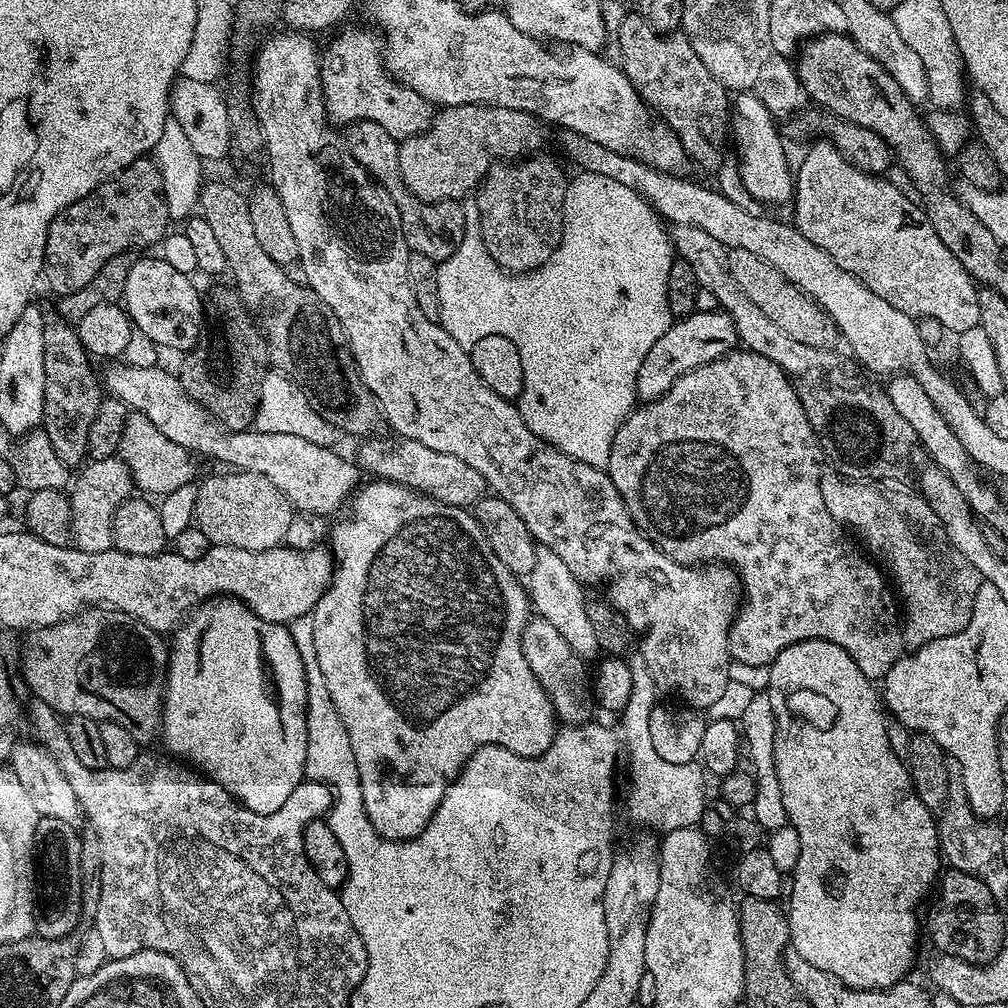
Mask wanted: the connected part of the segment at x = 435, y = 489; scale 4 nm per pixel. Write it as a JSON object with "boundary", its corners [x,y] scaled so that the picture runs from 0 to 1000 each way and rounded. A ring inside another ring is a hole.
{"boundary":[[[377,435],[362,436],[357,444],[355,460],[360,467],[362,464],[366,468],[366,473],[395,479],[410,488],[428,493],[436,501],[467,502],[481,491],[482,481],[474,466],[470,466],[470,462],[462,462],[462,458],[458,458],[456,454],[450,454],[448,450],[438,450],[435,446],[427,446],[427,442],[419,442],[419,438],[400,435],[373,436]]]}

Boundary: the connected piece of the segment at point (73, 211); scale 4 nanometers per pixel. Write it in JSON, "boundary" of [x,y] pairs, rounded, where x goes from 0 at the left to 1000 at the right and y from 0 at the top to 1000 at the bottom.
{"boundary":[[[151,157],[137,158],[52,217],[44,245],[46,278],[48,274],[48,282],[57,295],[81,288],[114,254],[130,251],[130,246],[158,243],[169,230],[167,222],[158,165]]]}

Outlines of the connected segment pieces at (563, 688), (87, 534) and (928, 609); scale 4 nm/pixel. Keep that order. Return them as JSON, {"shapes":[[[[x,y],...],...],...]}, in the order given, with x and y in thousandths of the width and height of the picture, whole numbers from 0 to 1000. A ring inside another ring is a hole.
{"shapes":[[[[528,613],[517,629],[517,645],[522,661],[526,661],[530,673],[536,678],[541,688],[544,689],[544,695],[548,698],[551,713],[553,715],[560,714],[556,716],[563,720],[580,717],[584,713],[583,694],[585,698],[585,687],[584,684],[583,687],[579,684],[579,675],[575,672],[579,667],[579,659],[575,656],[578,654],[573,650],[571,644],[562,637],[559,626],[553,620],[547,619],[545,615]]],[[[115,452],[92,455],[80,467],[82,468],[76,476],[74,473],[68,491],[71,503],[70,535],[72,541],[85,549],[110,546],[114,539],[116,507],[133,488],[131,468],[125,463],[123,457]]],[[[818,467],[813,473],[815,498],[819,498],[819,506],[823,506],[825,513],[834,522],[844,526],[850,533],[853,531],[861,539],[860,547],[870,557],[877,556],[876,563],[885,566],[885,571],[889,574],[888,586],[895,600],[895,626],[898,636],[902,640],[912,641],[953,627],[962,617],[966,593],[974,576],[970,565],[966,565],[964,559],[941,538],[937,523],[917,493],[908,487],[896,488],[893,484],[881,484],[885,482],[878,482],[873,478],[846,476],[834,472],[832,467],[824,467]]]]}

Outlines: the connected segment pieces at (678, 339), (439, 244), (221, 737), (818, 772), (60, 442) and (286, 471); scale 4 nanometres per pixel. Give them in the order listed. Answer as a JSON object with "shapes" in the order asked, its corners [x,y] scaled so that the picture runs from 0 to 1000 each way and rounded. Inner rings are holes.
{"shapes":[[[[688,308],[684,313],[674,314],[664,320],[663,326],[645,343],[645,349],[637,359],[631,372],[631,391],[636,398],[651,397],[674,373],[688,367],[697,361],[703,361],[731,344],[728,319],[717,308],[707,310],[691,310]]],[[[355,118],[343,127],[343,138],[346,150],[354,161],[360,163],[368,172],[370,178],[384,188],[395,206],[395,216],[398,218],[398,228],[408,251],[423,253],[432,260],[439,260],[449,253],[447,238],[452,234],[452,213],[458,210],[457,203],[452,200],[438,202],[424,202],[406,190],[395,174],[395,139],[387,134],[379,125],[371,120]]],[[[218,593],[213,597],[202,597],[197,600],[197,603],[193,606],[194,612],[191,613],[187,623],[180,622],[178,626],[174,628],[175,640],[170,640],[169,643],[169,654],[165,659],[165,678],[163,680],[163,688],[161,691],[161,726],[165,731],[167,729],[167,742],[175,750],[184,750],[187,754],[191,754],[195,758],[199,767],[205,768],[209,773],[213,774],[214,777],[219,778],[229,790],[233,790],[242,801],[248,803],[250,806],[255,806],[257,810],[270,810],[276,803],[284,796],[284,792],[287,792],[291,788],[293,782],[303,773],[302,769],[302,757],[304,756],[305,748],[305,702],[306,702],[306,688],[308,686],[308,678],[302,672],[302,655],[298,652],[298,647],[294,644],[294,635],[285,626],[287,625],[283,620],[280,619],[269,619],[264,617],[260,613],[256,613],[250,607],[250,604],[243,601],[239,596],[231,593]]],[[[797,635],[795,639],[786,639],[776,645],[761,660],[763,669],[760,688],[767,702],[770,717],[770,729],[767,732],[767,756],[770,758],[772,780],[775,784],[776,800],[779,802],[781,816],[790,824],[790,833],[794,836],[794,846],[790,849],[790,866],[786,869],[786,890],[780,896],[782,910],[782,927],[785,939],[804,958],[812,958],[812,962],[819,962],[819,966],[827,966],[839,978],[844,980],[882,980],[884,976],[892,976],[902,967],[901,959],[905,956],[905,947],[909,944],[909,928],[914,928],[915,917],[909,914],[909,900],[917,888],[926,884],[931,870],[934,868],[935,846],[933,844],[933,827],[926,805],[923,805],[909,791],[905,781],[901,759],[885,743],[881,735],[881,722],[877,719],[879,706],[875,701],[875,690],[864,674],[851,665],[847,653],[839,649],[831,641],[818,635]]],[[[58,312],[47,313],[44,318],[44,366],[48,390],[44,392],[42,427],[50,435],[58,454],[68,462],[84,459],[88,451],[89,423],[93,423],[93,415],[99,406],[99,397],[91,390],[91,365],[87,358],[88,349],[76,326]]],[[[119,365],[111,373],[110,392],[127,402],[132,410],[142,411],[177,442],[195,453],[220,456],[234,466],[268,474],[290,500],[307,513],[325,512],[354,487],[352,459],[344,460],[329,444],[315,442],[312,437],[292,431],[260,430],[253,427],[229,428],[207,406],[188,393],[180,374],[163,365]]]]}

